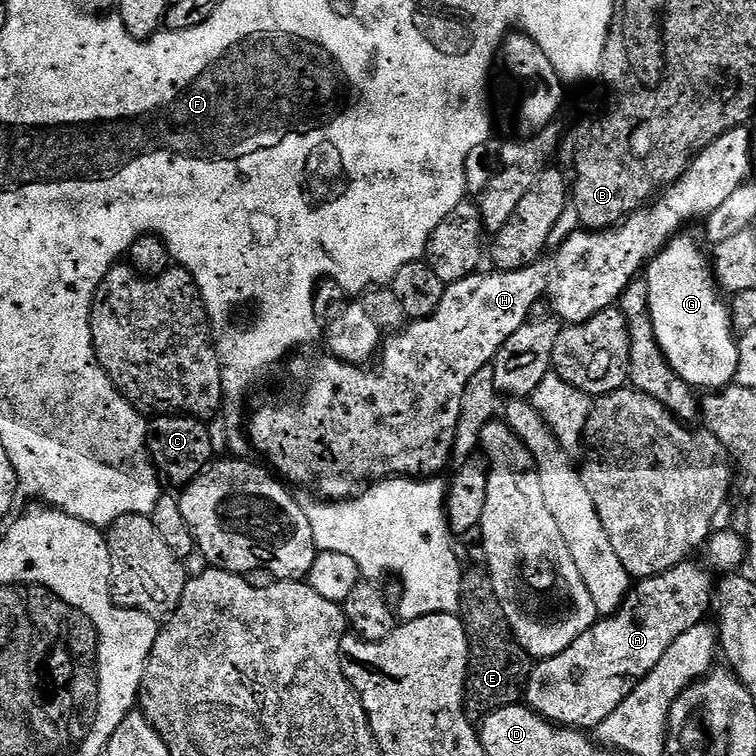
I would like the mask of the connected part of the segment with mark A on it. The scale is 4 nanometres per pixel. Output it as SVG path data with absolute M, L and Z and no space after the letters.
M685 562L674 566L670 570L666 570L657 576L651 576L645 580L640 580L639 583L629 591L628 596L622 602L622 606L611 613L607 618L597 619L581 637L575 638L566 650L562 650L554 657L548 659L541 659L539 663L533 667L532 671L528 673L527 681L522 689L522 700L527 707L531 708L533 712L537 712L543 720L548 720L557 726L565 728L578 728L581 730L596 730L599 729L600 723L606 718L610 718L610 714L614 714L614 710L618 710L618 706L622 706L622 702L627 698L628 693L634 690L634 686L639 680L644 680L646 674L650 674L650 670L654 670L654 666L658 666L658 662L662 658L662 654L666 654L666 650L670 650L670 646L674 646L674 642L678 638L682 638L682 634L686 634L686 630L690 630L696 624L701 623L705 619L704 616L709 615L710 609L714 604L714 579L708 572L703 572L698 565L693 562Z

